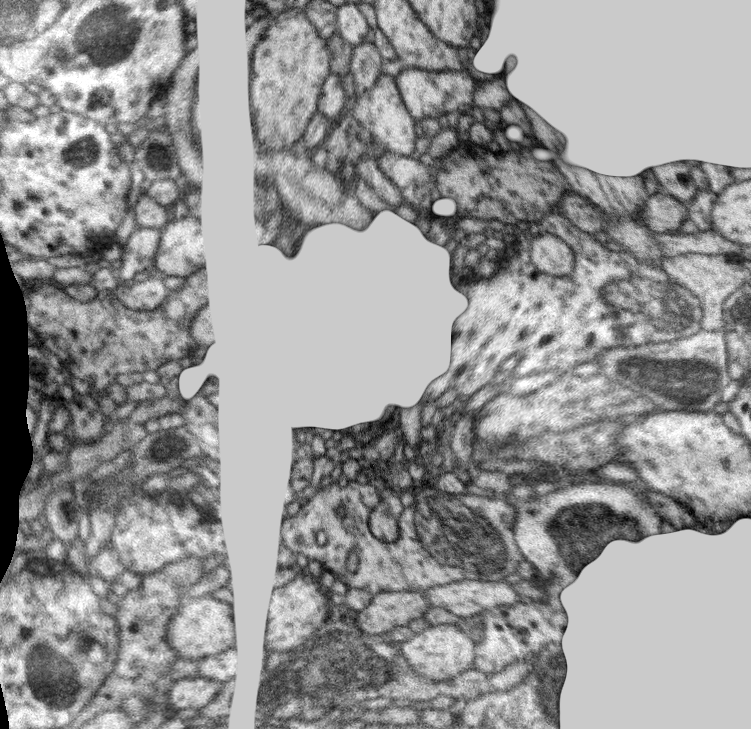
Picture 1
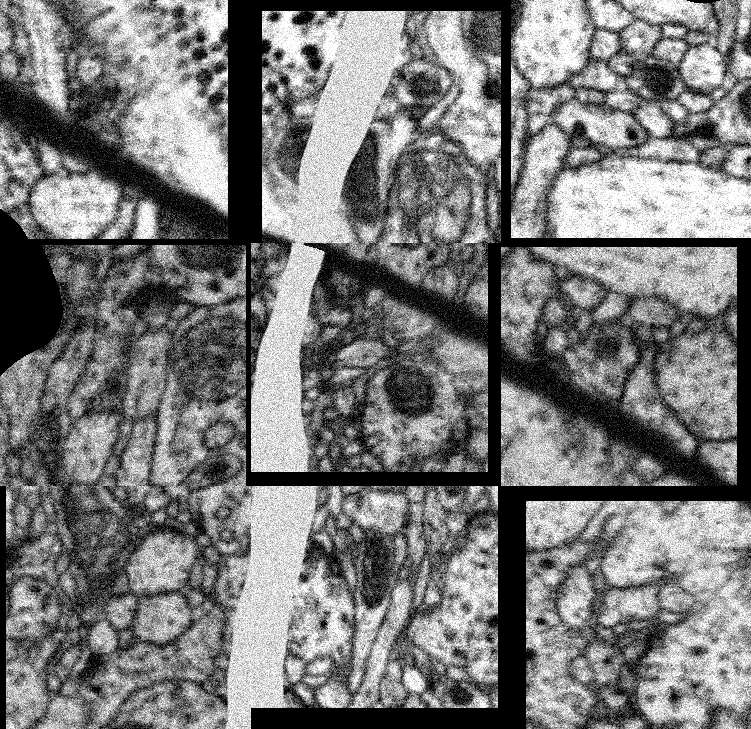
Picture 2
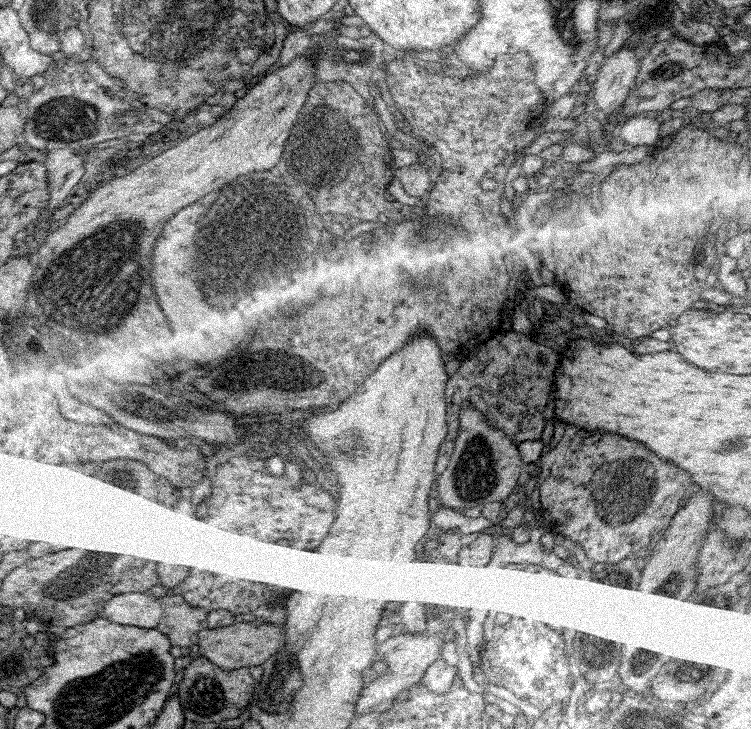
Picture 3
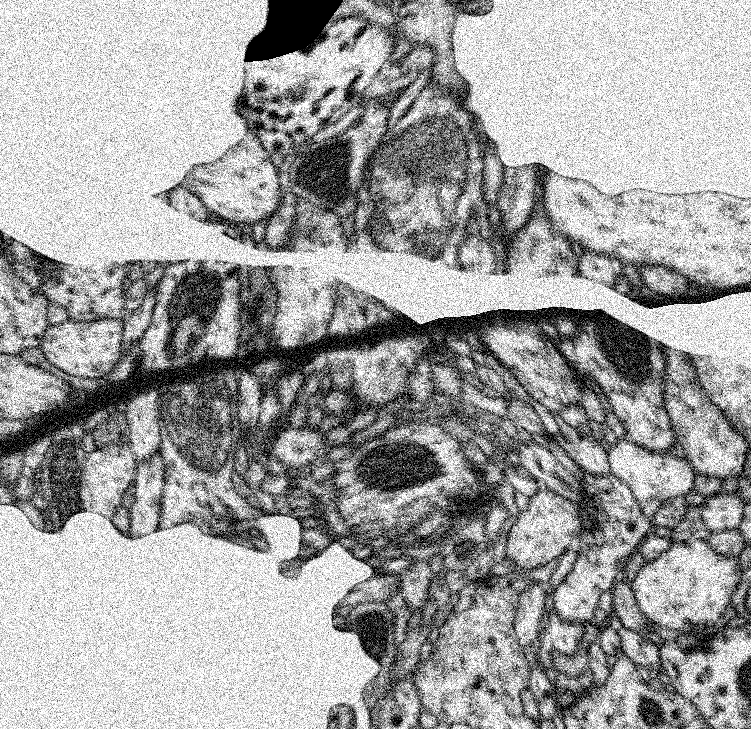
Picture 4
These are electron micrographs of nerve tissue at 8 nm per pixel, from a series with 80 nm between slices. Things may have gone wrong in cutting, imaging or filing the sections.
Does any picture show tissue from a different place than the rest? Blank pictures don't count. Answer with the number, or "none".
3

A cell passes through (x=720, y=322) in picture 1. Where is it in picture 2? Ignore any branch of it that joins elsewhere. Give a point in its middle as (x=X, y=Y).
(x=477, y=118)

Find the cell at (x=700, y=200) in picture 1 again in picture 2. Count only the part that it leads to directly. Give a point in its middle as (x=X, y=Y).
(x=539, y=101)

